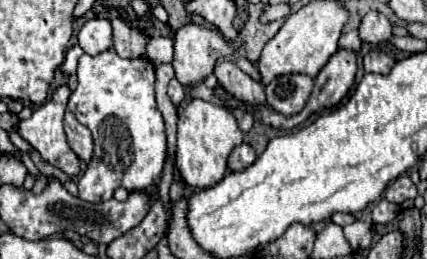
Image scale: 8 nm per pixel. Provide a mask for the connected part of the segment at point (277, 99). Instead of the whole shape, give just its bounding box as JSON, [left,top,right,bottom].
[262,74,314,116]

